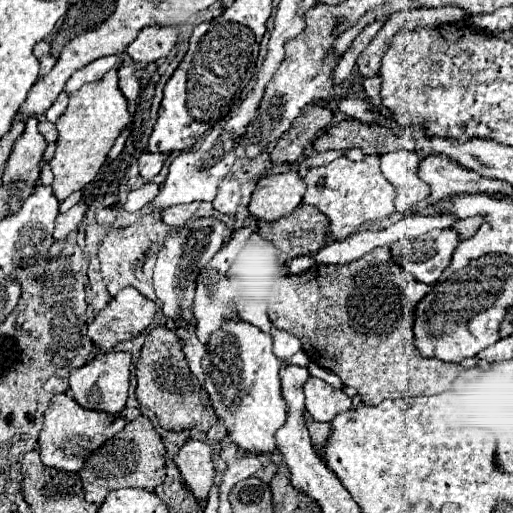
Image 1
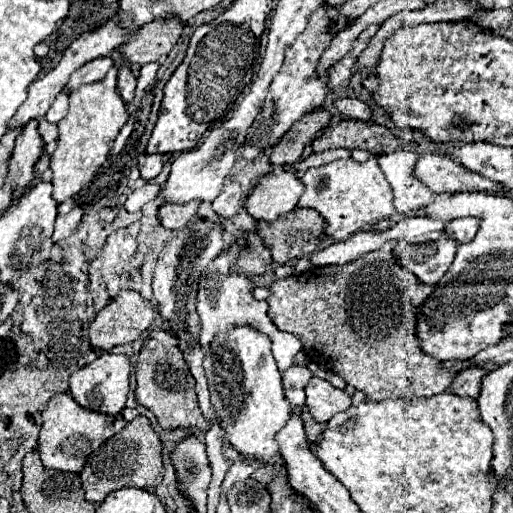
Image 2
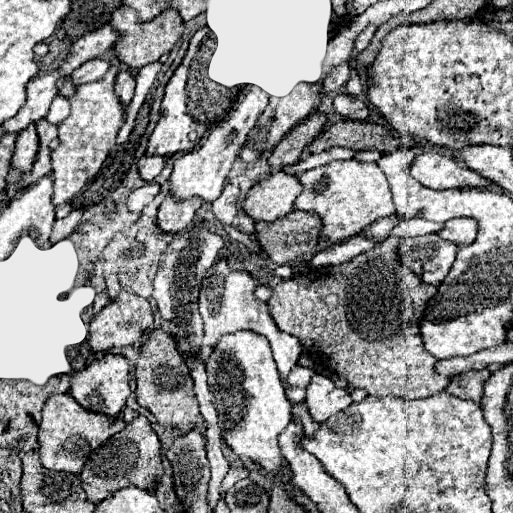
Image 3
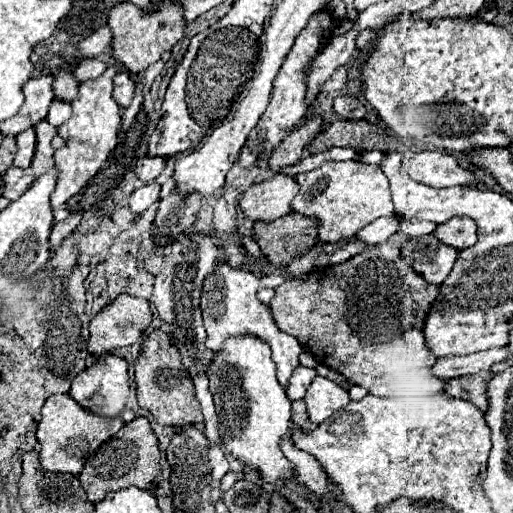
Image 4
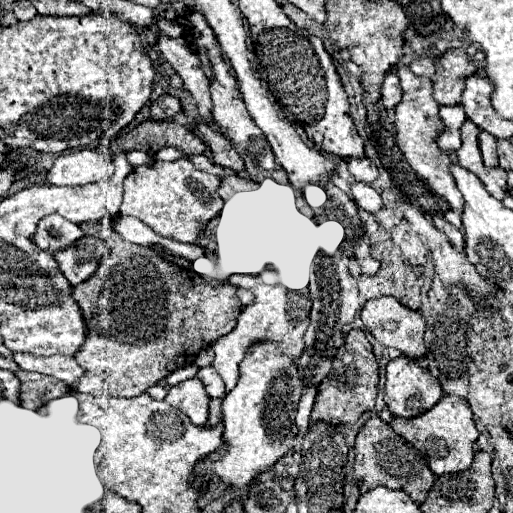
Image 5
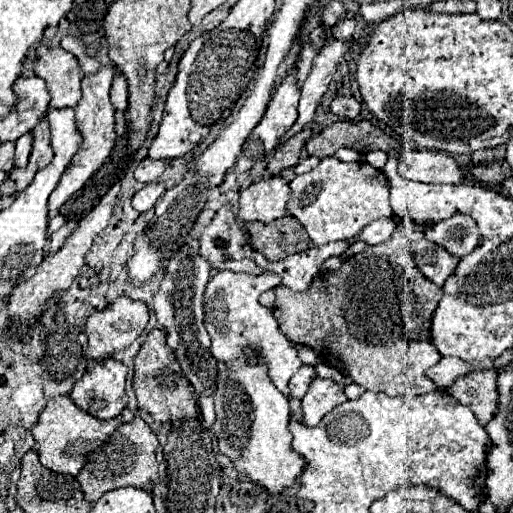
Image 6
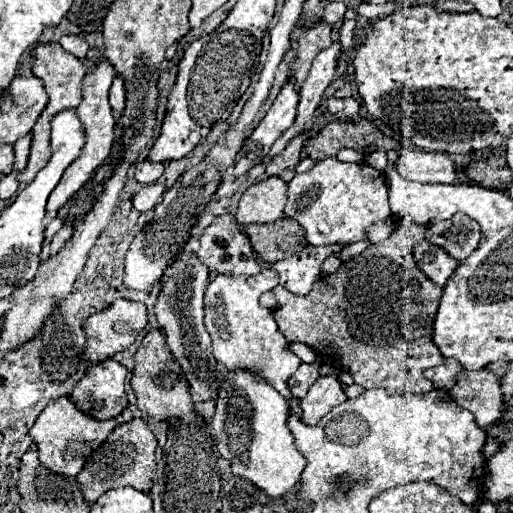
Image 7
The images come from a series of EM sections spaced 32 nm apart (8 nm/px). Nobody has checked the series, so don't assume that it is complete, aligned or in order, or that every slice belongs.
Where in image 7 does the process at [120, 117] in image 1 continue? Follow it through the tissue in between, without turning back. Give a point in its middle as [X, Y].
[96, 112]

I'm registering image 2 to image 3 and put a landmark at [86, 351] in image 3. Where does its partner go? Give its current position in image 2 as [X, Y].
[86, 351]

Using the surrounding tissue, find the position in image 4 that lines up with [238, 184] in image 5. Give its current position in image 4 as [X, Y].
[274, 184]

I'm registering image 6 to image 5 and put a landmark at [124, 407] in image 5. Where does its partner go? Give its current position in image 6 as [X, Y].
[388, 407]

